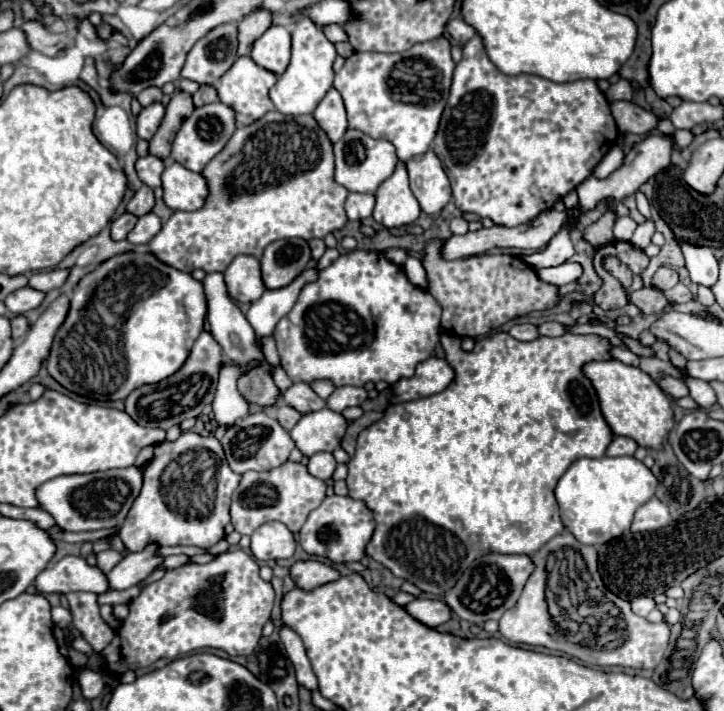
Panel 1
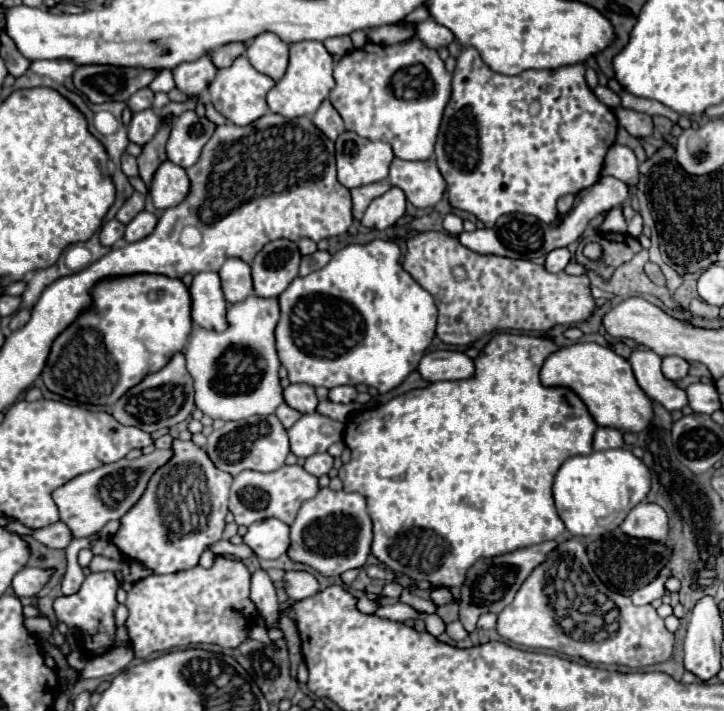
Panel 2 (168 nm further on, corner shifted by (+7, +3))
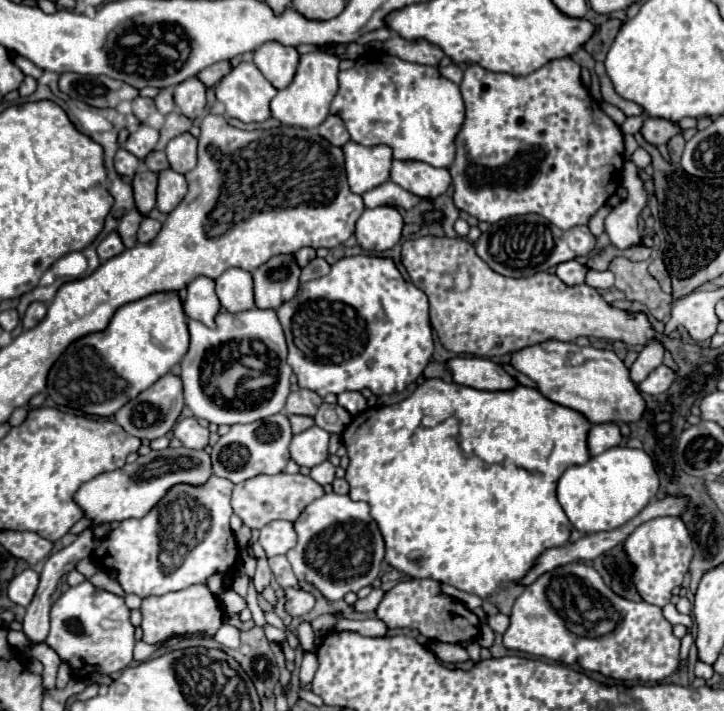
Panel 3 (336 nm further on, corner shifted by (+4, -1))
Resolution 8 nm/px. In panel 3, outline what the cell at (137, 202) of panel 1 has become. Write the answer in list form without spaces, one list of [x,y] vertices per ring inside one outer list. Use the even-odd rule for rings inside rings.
[[[137,208],[129,210],[129,212],[121,218],[121,224],[119,224],[117,232],[119,232],[119,236],[121,236],[123,244],[125,244],[125,248],[133,248],[133,246],[137,244],[135,234],[137,234],[137,228],[139,228],[141,220],[143,220],[143,214],[141,214]]]

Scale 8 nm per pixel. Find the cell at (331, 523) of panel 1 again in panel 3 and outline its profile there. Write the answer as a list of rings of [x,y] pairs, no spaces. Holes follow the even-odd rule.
[[[335,492],[325,494],[301,512],[301,516],[295,522],[295,532],[299,540],[297,546],[287,552],[287,560],[291,562],[291,568],[299,580],[307,580],[313,586],[317,586],[329,600],[339,600],[347,592],[359,592],[363,586],[371,586],[381,572],[385,546],[377,522],[369,514],[367,502],[355,502],[349,496],[341,496]]]

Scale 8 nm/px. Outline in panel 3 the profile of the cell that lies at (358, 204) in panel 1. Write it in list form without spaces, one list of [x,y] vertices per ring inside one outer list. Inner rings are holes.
[[[385,182],[369,192],[363,194],[363,202],[367,208],[377,208],[377,206],[403,206],[403,208],[411,208],[419,202],[421,198],[417,198],[415,194],[403,190],[401,186],[397,186],[395,182]]]

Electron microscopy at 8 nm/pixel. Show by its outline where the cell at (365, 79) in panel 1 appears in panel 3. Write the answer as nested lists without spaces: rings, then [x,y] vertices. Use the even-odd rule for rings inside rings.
[[[367,54],[357,58],[353,68],[339,72],[339,92],[331,102],[331,114],[337,114],[345,122],[351,140],[357,144],[385,144],[393,150],[393,158],[397,160],[419,160],[435,168],[449,168],[455,158],[453,140],[461,128],[465,108],[459,86],[441,76],[437,66],[421,66],[417,62],[405,62],[389,54],[381,54],[381,60],[375,60],[371,54]]]

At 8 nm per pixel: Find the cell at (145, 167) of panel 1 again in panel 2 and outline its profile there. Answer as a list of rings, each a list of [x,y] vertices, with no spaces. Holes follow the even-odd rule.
[[[128,152],[122,154],[122,172],[126,176],[138,176],[138,166],[136,166],[136,158],[130,156]]]

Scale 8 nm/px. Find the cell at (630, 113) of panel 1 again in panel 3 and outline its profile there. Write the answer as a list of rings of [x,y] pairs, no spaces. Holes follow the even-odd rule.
[[[645,118],[641,134],[649,144],[667,144],[671,136],[675,136],[679,132],[679,128],[669,122],[669,120],[657,120],[657,118]]]

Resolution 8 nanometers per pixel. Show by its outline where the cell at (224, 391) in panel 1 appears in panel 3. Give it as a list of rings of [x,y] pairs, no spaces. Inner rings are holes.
[[[251,308],[237,314],[221,310],[215,318],[217,328],[207,328],[197,320],[189,320],[191,346],[185,358],[181,360],[181,380],[185,386],[185,404],[193,410],[197,418],[205,418],[213,424],[249,424],[273,414],[279,414],[285,408],[289,396],[289,378],[293,374],[287,364],[287,346],[281,322],[275,310]],[[237,348],[237,360],[249,368],[249,372],[259,372],[257,378],[245,376],[241,382],[231,388],[225,382],[225,372],[231,368],[231,354]],[[253,382],[253,384],[251,384]],[[259,382],[259,384],[257,384]],[[247,384],[247,388],[243,388]]]

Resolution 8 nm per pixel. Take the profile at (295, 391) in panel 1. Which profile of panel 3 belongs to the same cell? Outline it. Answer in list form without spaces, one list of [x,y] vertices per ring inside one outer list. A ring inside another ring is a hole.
[[[295,390],[289,394],[287,404],[285,404],[285,414],[305,414],[305,416],[315,416],[317,408],[321,406],[321,396],[313,394],[311,390]]]

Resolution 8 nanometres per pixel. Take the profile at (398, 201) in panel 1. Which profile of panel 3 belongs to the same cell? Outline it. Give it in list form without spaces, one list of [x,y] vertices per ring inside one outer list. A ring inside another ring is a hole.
[[[379,206],[373,210],[365,210],[357,220],[357,242],[365,250],[389,250],[393,248],[403,230],[403,216],[393,206]]]

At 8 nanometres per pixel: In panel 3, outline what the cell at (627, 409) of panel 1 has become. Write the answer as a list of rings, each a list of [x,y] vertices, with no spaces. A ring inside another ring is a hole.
[[[547,340],[515,352],[511,364],[521,374],[529,376],[545,398],[581,412],[591,424],[639,422],[645,412],[645,400],[637,390],[637,384],[631,380],[623,360],[611,350]]]

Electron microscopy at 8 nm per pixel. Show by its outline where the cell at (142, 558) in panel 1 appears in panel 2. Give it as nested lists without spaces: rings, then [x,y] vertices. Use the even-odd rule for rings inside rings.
[[[98,572],[98,574],[88,574],[78,592],[70,596],[58,596],[54,600],[54,616],[58,624],[62,622],[68,628],[78,630],[82,640],[82,650],[88,656],[100,656],[114,646],[116,640],[114,612],[118,608],[118,602],[114,602],[116,590],[118,590],[118,582],[114,578],[114,572]]]

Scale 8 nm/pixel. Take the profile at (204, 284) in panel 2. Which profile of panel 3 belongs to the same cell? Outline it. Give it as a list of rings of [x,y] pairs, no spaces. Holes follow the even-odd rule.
[[[199,276],[187,286],[185,298],[185,314],[191,320],[199,320],[205,326],[213,326],[213,318],[221,310],[221,302],[215,292],[215,280]]]

